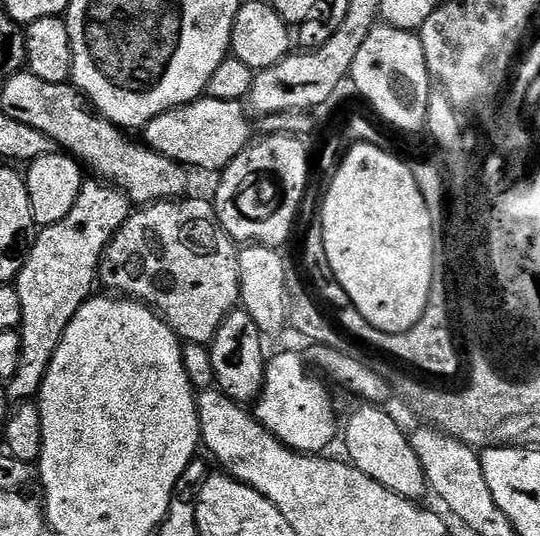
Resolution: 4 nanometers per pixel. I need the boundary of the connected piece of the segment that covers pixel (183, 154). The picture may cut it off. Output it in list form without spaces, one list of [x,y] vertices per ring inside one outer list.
[[[203,95],[197,101],[183,105],[181,109],[169,109],[144,127],[145,145],[152,151],[172,159],[177,165],[194,169],[207,169],[217,174],[229,170],[230,164],[243,149],[251,144],[254,129],[242,114],[243,102],[228,99],[212,99]]]

